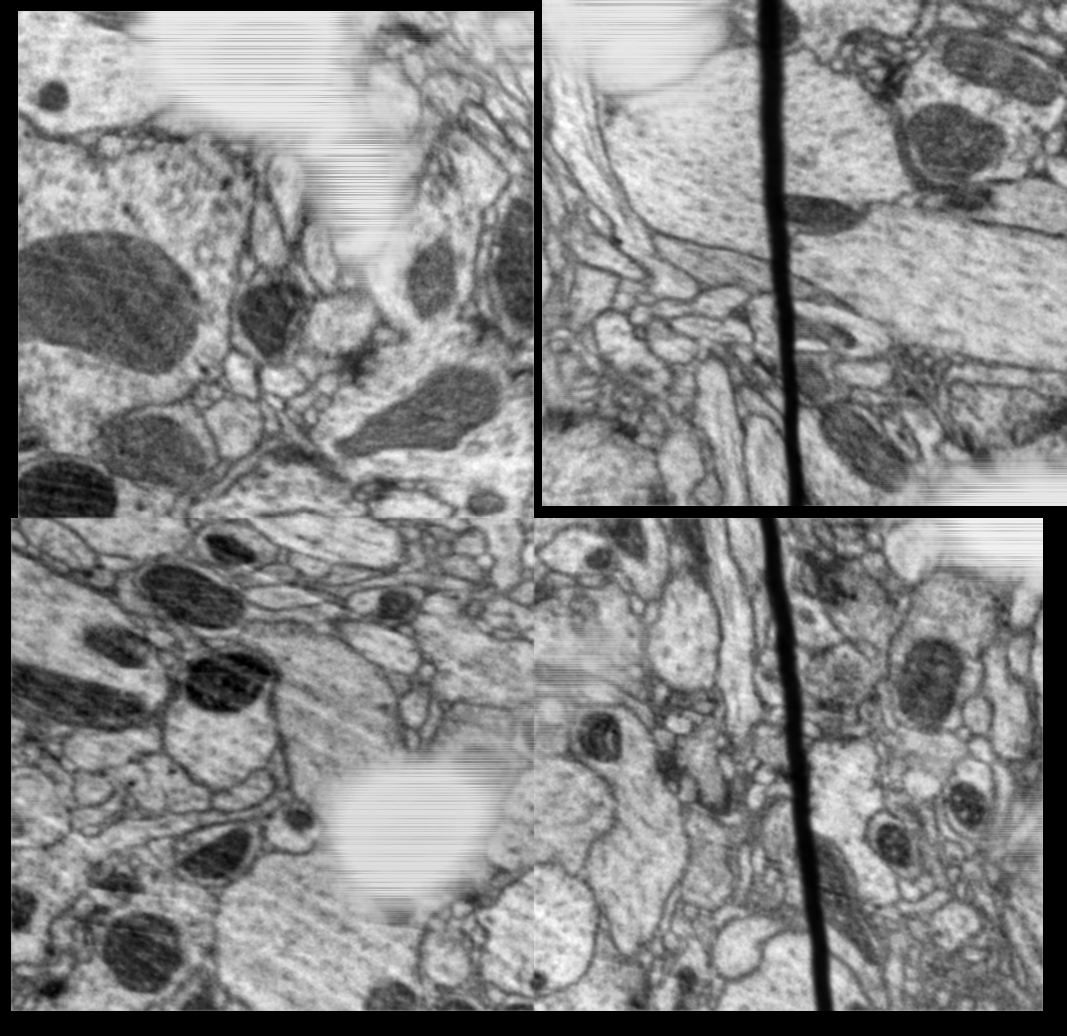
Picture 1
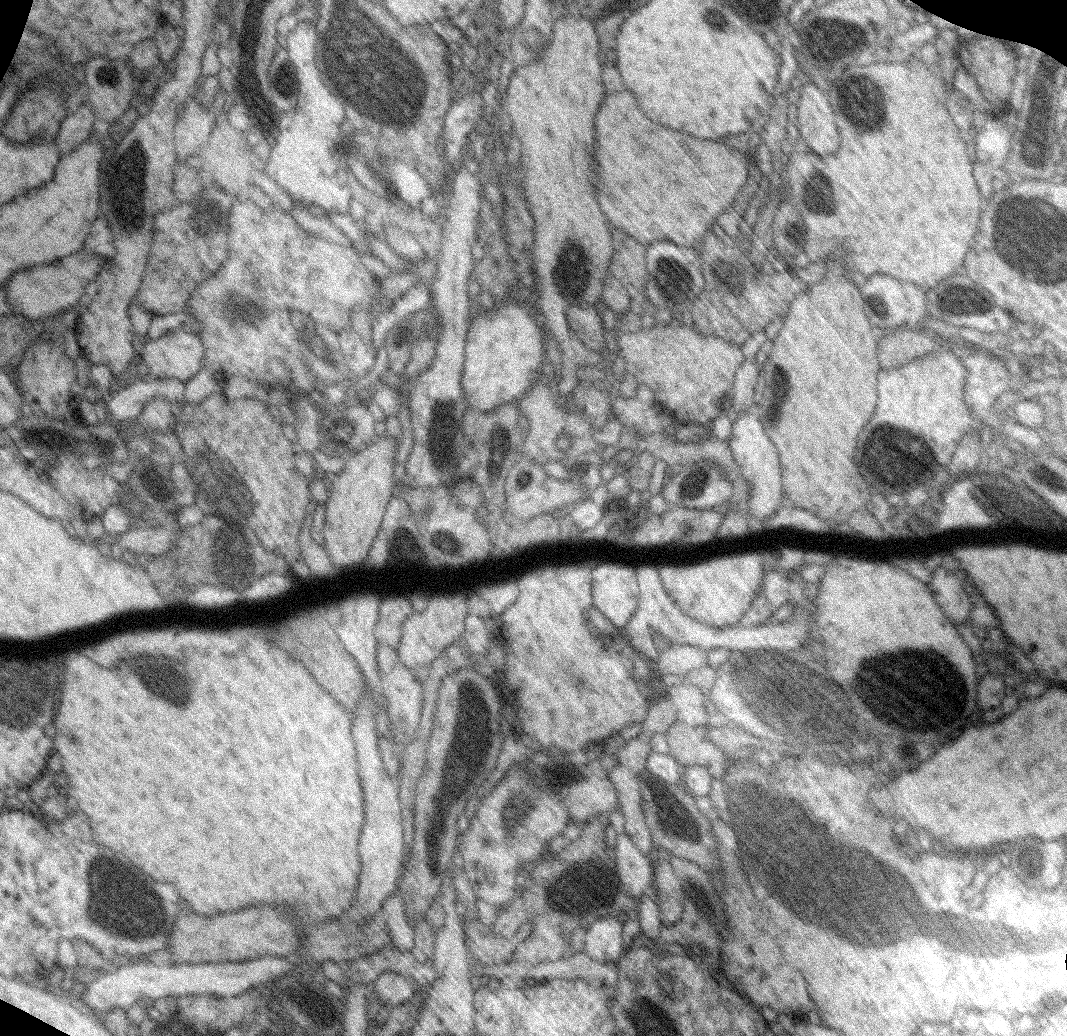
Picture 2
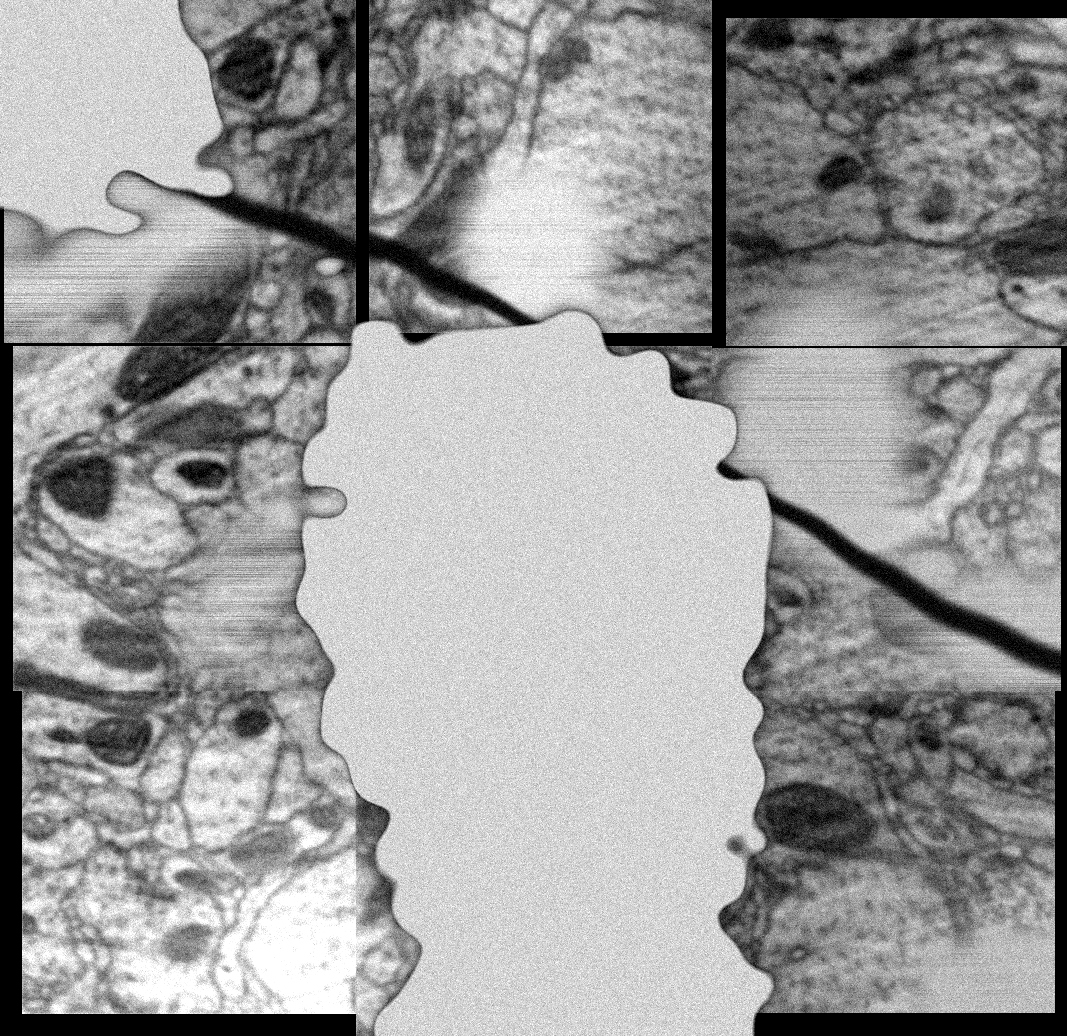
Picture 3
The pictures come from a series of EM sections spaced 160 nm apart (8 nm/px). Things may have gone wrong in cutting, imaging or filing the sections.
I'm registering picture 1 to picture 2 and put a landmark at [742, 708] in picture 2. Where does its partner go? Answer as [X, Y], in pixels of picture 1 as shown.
[183, 426]

